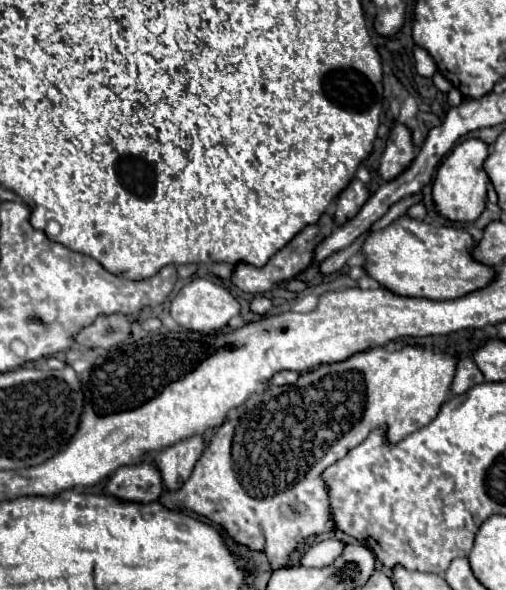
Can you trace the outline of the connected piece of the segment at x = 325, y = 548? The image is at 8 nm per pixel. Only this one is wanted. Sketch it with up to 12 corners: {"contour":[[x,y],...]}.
{"contour":[[325,538],[305,552],[303,566],[325,568],[343,554],[337,538]]}

